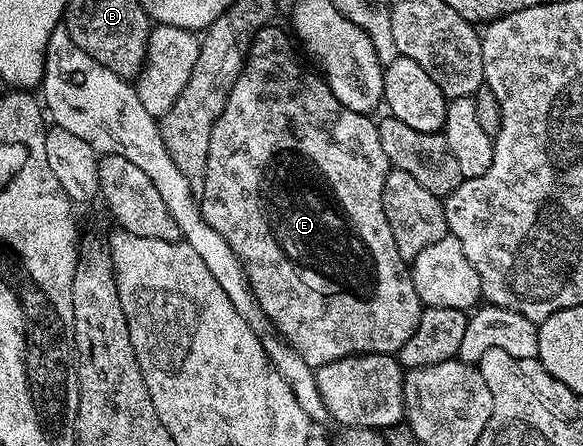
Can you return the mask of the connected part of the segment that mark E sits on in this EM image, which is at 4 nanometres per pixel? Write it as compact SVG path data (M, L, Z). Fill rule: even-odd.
M270 25L261 27L253 36L245 56L245 65L233 82L223 113L219 113L211 129L211 141L207 145L207 169L203 180L205 196L202 194L199 199L201 215L205 218L205 224L215 229L215 233L219 233L219 237L223 237L223 241L227 241L227 245L241 259L249 279L249 287L276 334L295 348L307 365L316 369L348 355L396 356L397 351L407 345L411 333L415 333L423 304L419 293L415 293L415 285L406 264L402 262L399 249L395 249L395 237L391 233L391 225L387 225L387 213L383 213L383 181L387 181L387 173L391 168L387 153L383 153L383 145L379 141L377 123L368 115L356 115L351 109L347 109L347 105L343 105L343 101L339 101L339 97L331 93L329 84L316 70L297 63L293 56L294 40L286 35L277 25Z

